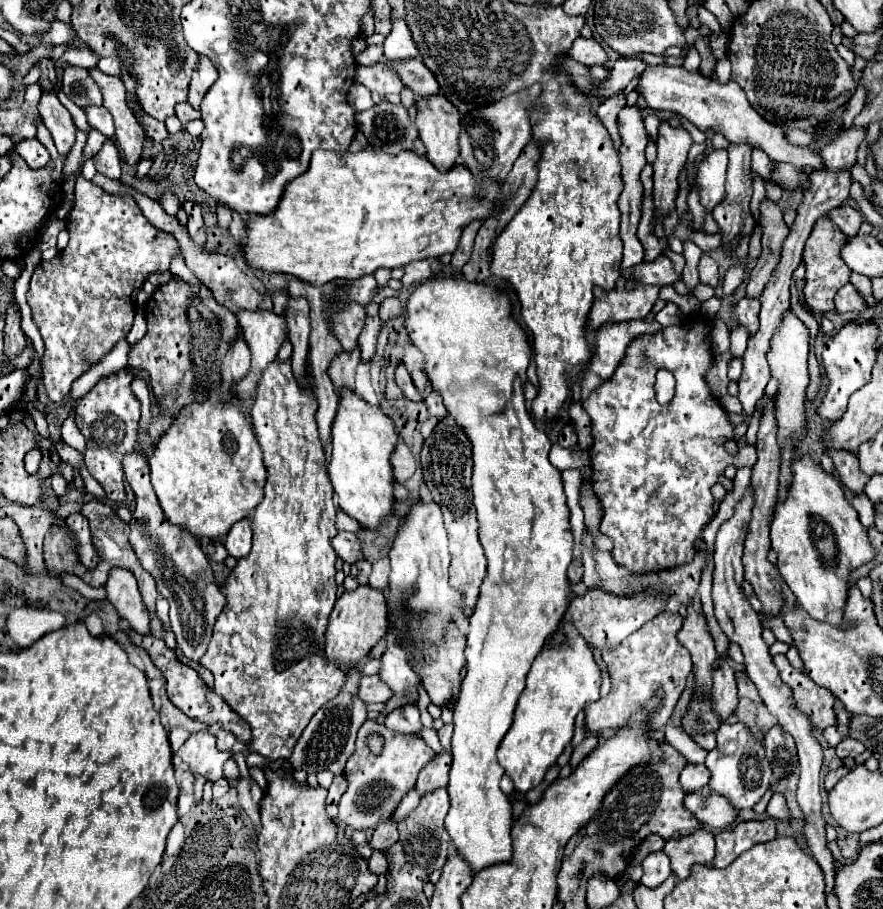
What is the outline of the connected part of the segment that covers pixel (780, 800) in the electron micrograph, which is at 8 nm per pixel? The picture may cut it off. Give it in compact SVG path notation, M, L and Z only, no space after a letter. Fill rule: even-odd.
M773 794L771 796L771 800L767 804L766 812L771 818L779 818L779 820L789 820L791 818L783 794Z

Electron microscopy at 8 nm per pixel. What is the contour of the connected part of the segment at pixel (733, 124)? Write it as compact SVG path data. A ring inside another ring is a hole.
M657 64L657 66L645 66L645 70L639 74L639 82L635 90L645 98L651 110L661 112L675 112L683 114L691 124L695 124L701 132L707 128L713 128L715 132L721 132L729 142L745 142L753 148L761 148L767 152L767 156L775 162L787 162L793 166L811 166L811 168L821 168L821 154L809 146L795 146L785 140L783 132L763 120L755 108L749 104L743 88L737 86L737 82L727 82L721 84L713 78L705 78L701 72L689 72L683 66L667 66L667 64Z

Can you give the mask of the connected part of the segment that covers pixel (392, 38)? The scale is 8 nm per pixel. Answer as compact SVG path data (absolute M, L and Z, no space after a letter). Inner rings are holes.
M395 20L391 34L385 38L383 44L387 58L417 58L419 50L413 42L411 30L405 24L405 20Z

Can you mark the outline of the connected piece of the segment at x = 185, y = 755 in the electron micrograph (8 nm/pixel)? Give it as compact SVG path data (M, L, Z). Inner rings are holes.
M207 730L189 736L189 740L179 748L179 756L193 776L203 776L207 782L221 778L223 762L231 758L231 754L215 748L215 736Z

